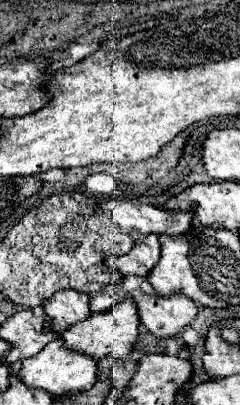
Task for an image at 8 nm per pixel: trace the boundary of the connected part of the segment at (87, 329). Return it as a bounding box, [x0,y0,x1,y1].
[62,299,140,361]

